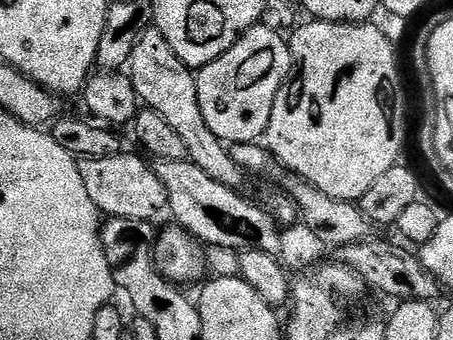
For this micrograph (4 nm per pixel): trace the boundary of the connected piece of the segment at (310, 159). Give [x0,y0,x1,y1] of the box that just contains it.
[263,21,405,203]

